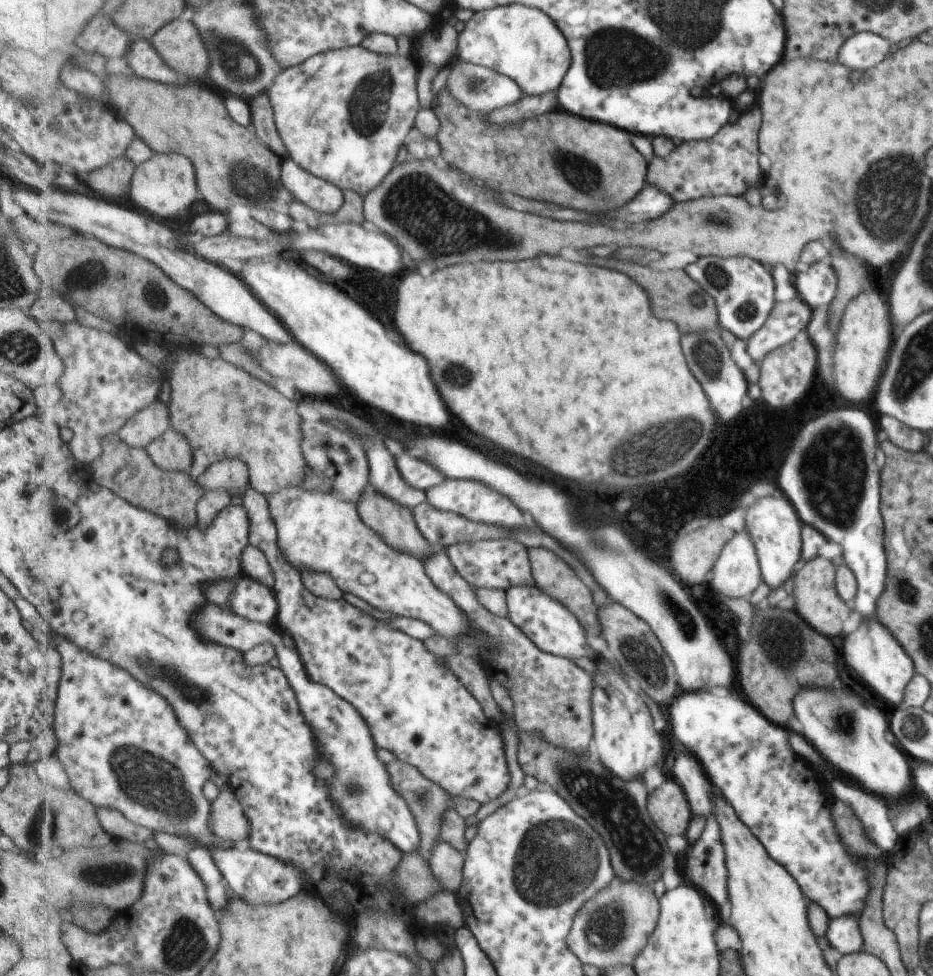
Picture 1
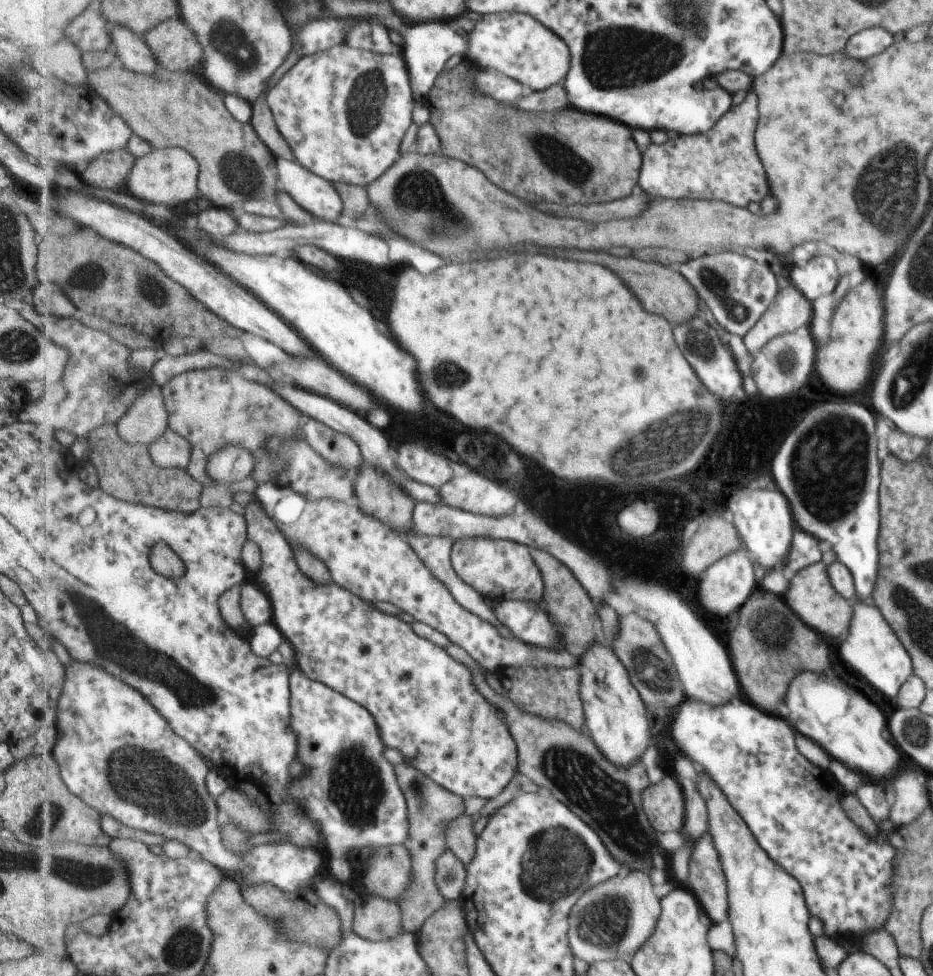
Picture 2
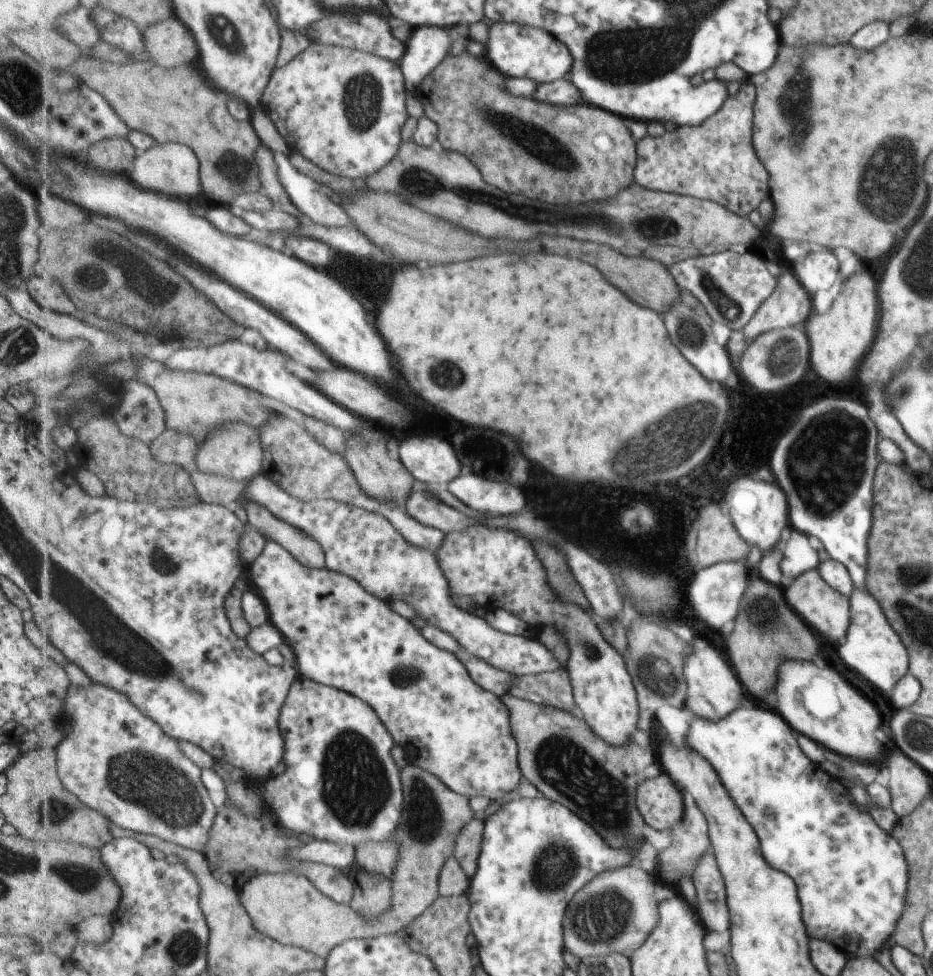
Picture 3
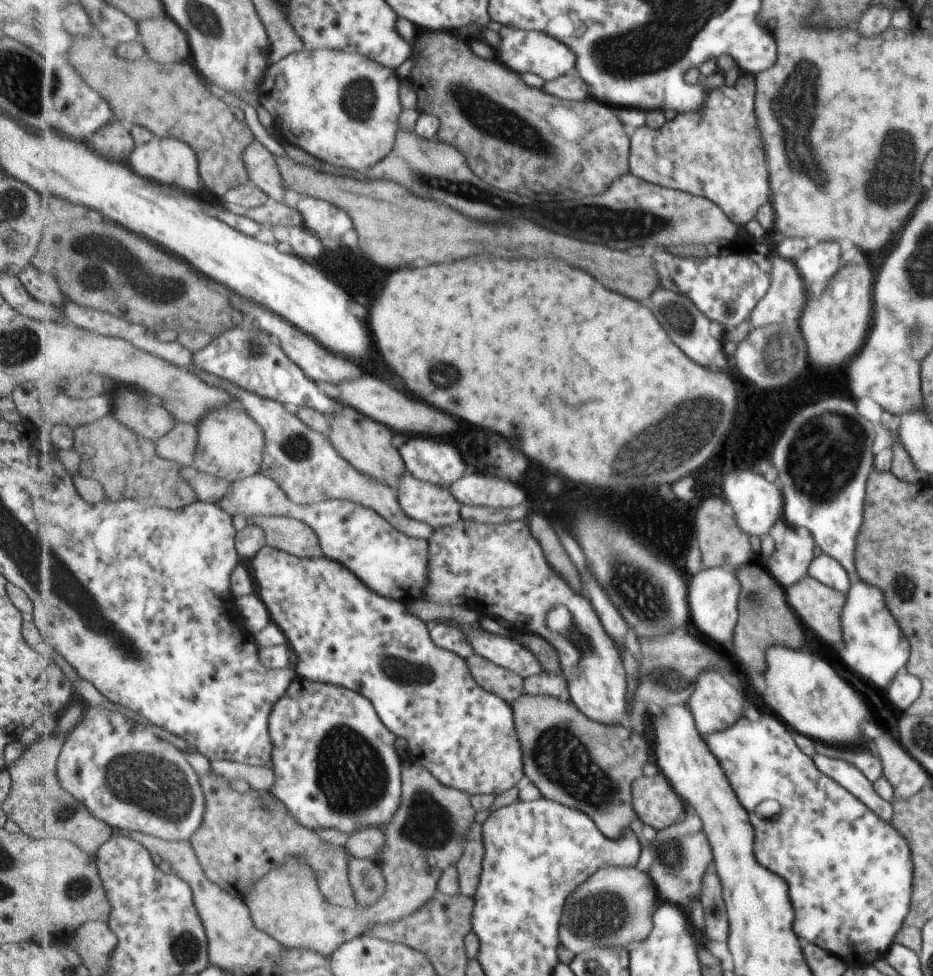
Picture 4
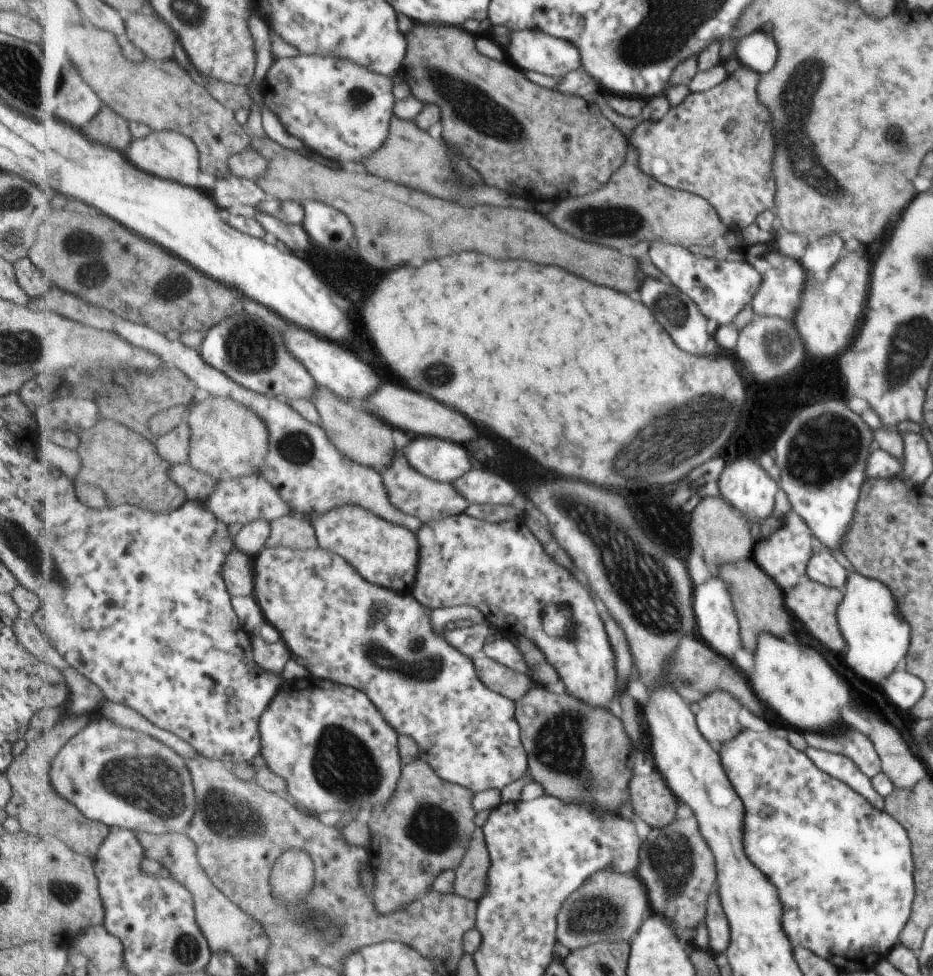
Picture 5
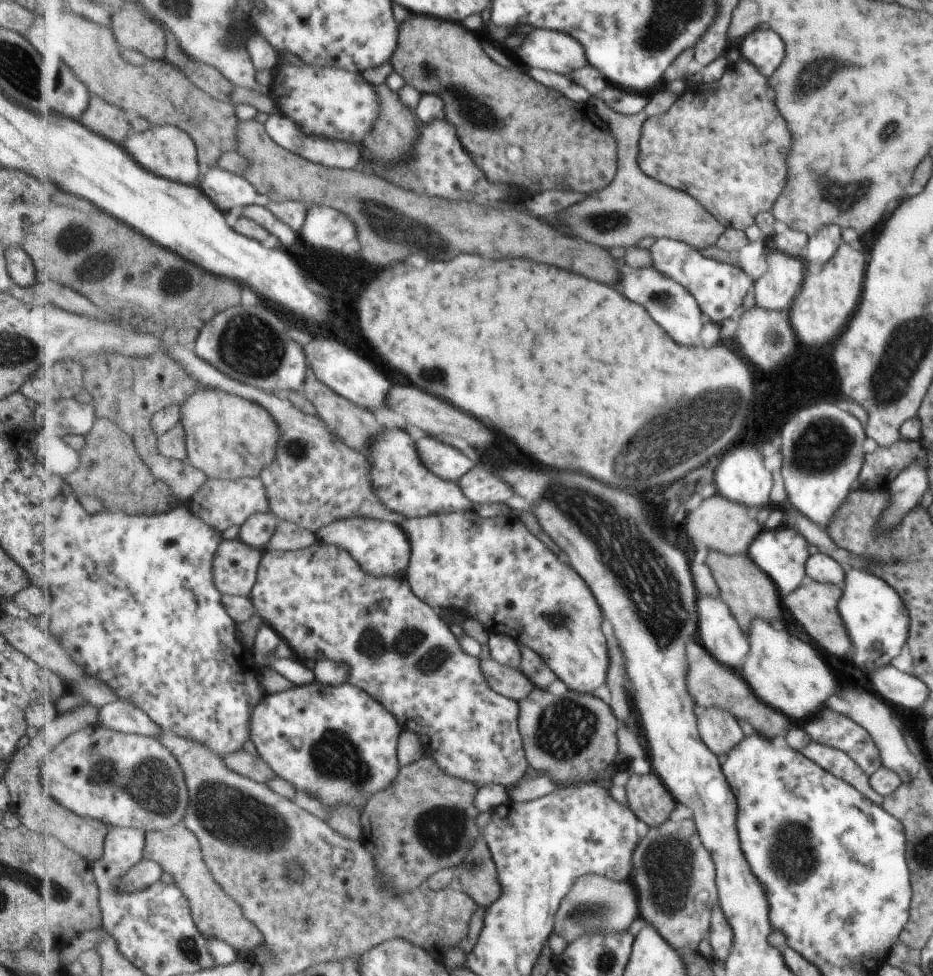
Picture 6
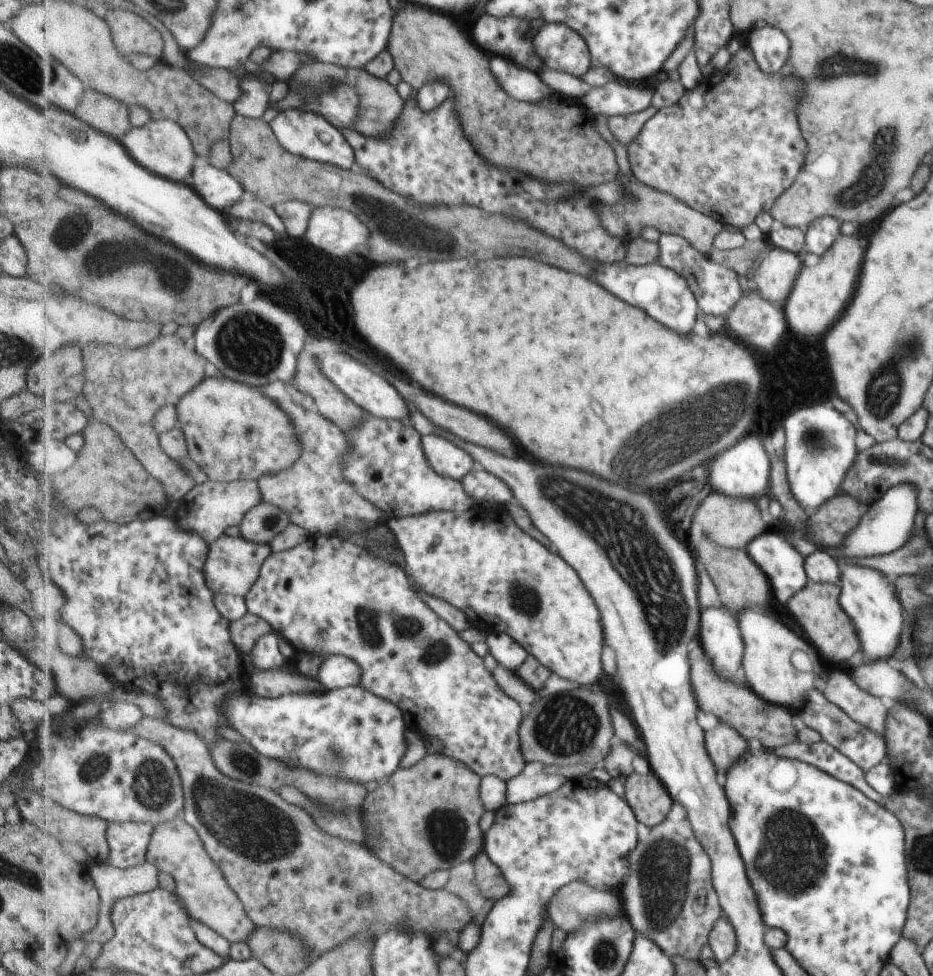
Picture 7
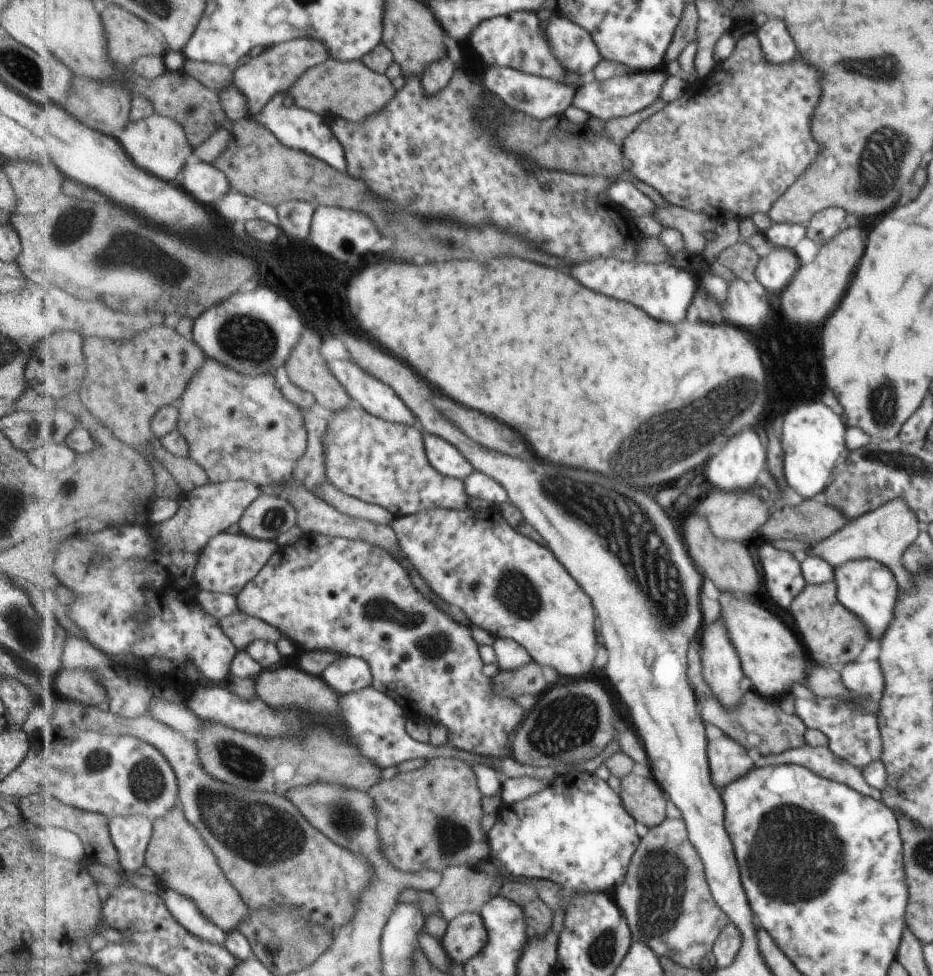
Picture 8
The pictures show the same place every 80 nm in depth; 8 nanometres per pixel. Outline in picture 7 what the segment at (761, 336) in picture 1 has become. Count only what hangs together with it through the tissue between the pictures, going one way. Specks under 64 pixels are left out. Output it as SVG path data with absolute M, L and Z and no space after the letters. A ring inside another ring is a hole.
M775 247L762 253L752 287L763 300L781 306L801 267L801 255Z

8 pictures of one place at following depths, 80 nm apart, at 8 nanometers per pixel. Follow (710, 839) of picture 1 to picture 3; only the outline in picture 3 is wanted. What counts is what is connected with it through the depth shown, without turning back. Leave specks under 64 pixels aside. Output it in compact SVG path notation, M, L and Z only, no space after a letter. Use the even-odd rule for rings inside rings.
M711 849L705 853L693 876L697 886L697 900L700 918L709 933L724 933L728 930L728 910L723 892L723 880L719 876L716 860Z

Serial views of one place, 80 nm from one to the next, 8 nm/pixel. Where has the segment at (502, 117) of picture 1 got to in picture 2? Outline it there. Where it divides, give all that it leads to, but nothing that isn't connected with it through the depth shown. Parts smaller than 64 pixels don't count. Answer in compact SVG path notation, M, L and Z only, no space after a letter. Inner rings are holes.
M558 82L551 89L527 94L519 101L519 106L529 112L553 112L571 108L571 101L564 82Z

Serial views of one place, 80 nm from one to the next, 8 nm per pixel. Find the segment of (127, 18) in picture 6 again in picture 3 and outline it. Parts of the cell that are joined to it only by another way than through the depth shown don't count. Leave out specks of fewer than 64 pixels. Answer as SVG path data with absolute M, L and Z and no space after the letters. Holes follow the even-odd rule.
M177 16L149 25L143 33L147 57L165 69L189 65L200 56L195 36Z

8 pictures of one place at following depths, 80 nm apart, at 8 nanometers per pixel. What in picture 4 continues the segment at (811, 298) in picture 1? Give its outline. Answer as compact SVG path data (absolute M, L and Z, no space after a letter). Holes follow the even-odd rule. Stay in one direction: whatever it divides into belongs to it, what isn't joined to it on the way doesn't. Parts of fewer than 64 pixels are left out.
M837 241L810 242L794 265L807 290L822 290L839 268L839 245Z

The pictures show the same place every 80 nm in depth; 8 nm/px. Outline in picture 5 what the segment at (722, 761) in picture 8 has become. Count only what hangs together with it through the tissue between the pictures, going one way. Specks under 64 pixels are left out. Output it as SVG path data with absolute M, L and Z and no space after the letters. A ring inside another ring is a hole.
M723 691L712 692L699 703L697 724L710 745L721 744L740 733L742 729L737 724L739 705L732 695Z

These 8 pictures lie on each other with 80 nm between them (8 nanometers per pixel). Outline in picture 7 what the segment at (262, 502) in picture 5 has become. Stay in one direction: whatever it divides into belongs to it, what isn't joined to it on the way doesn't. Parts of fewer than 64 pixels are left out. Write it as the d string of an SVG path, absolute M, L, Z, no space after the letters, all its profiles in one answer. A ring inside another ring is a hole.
M237 479L233 482L207 481L191 489L180 501L175 512L178 526L185 532L201 535L213 544L229 526L241 524L244 516L264 500L259 480Z

